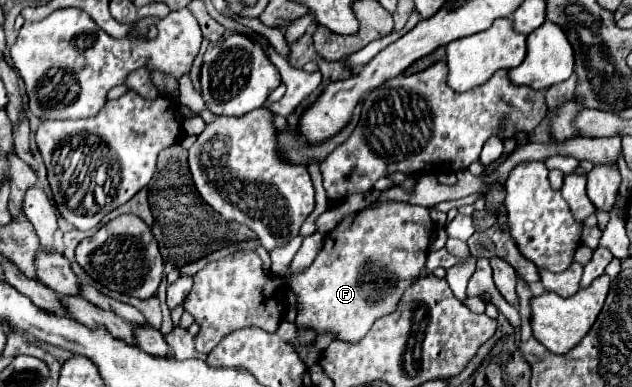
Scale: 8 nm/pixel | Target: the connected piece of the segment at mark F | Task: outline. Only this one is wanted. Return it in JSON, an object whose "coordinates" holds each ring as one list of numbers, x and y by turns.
{"coordinates":[[385,202,377,208,347,216,325,236,321,252,303,272,295,274,289,269,302,244,301,235,283,248,273,250,273,274,289,280,297,296,297,330,313,330,315,336,331,334,333,340,351,344,359,342,375,320,395,312,403,292,419,278,433,228,435,224,427,208,405,202]]}

